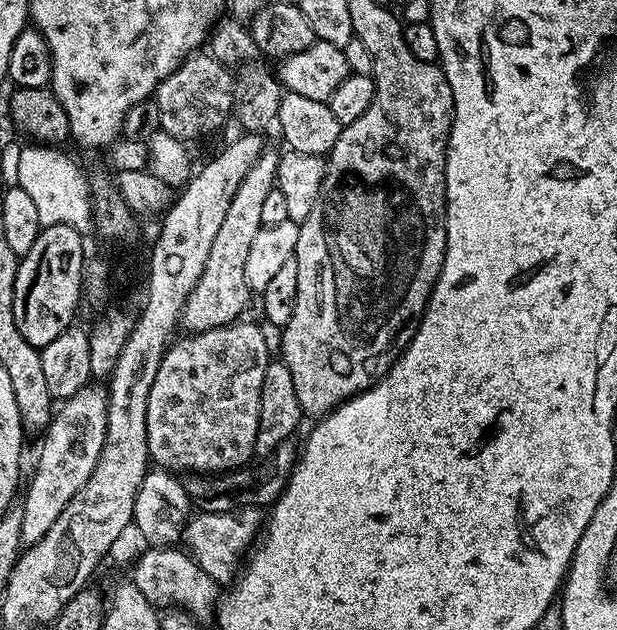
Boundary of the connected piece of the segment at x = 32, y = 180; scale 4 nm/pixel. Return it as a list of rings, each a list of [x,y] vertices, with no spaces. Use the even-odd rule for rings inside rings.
[[[24,144],[19,157],[17,186],[27,192],[36,205],[41,227],[70,224],[81,232],[93,225],[92,186],[90,178],[80,171],[80,166],[64,151],[52,144]],[[32,145],[32,146],[29,146]]]

